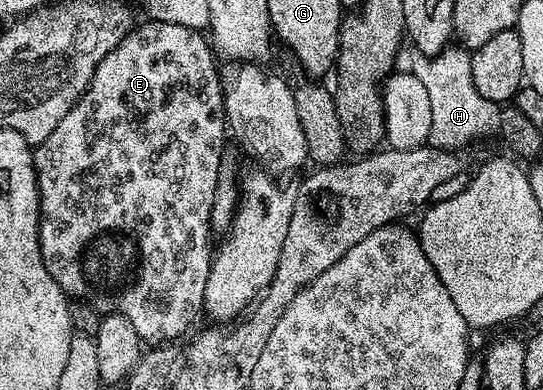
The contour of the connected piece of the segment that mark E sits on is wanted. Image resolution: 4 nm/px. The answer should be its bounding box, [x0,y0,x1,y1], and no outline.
[34,19,225,343]

